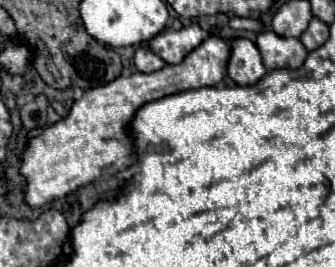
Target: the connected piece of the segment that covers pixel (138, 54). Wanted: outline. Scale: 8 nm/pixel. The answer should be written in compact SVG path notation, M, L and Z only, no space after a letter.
M139 45L137 49L135 49L135 67L139 69L139 71L143 71L143 73L153 73L153 71L159 71L163 65L165 65L165 61L159 57L159 55L155 55L147 45Z

